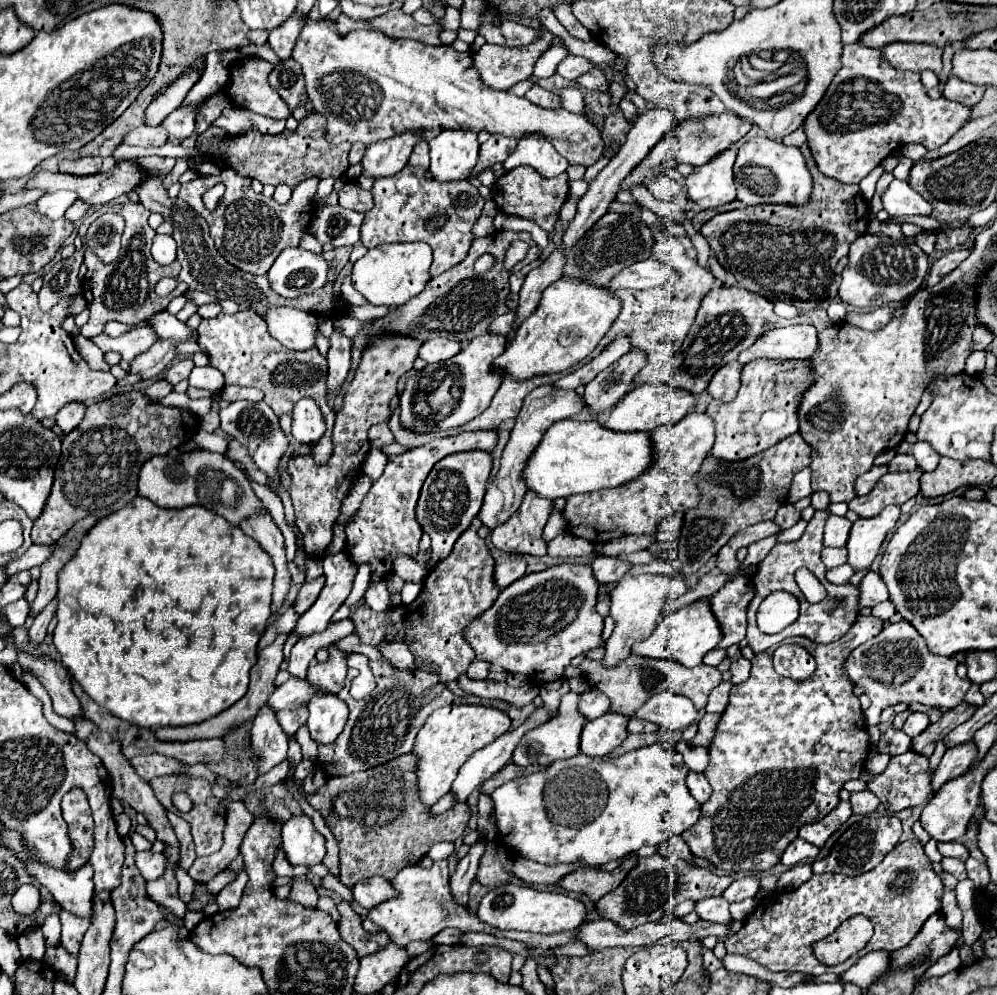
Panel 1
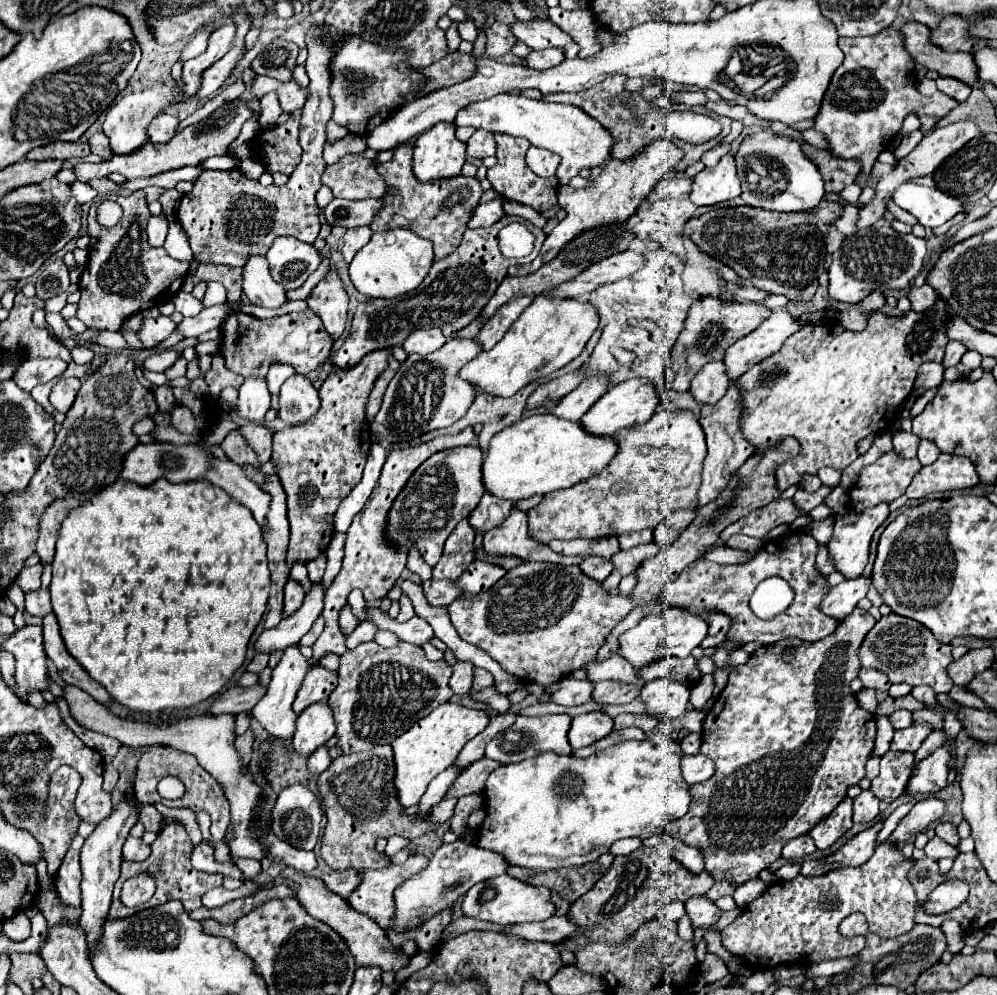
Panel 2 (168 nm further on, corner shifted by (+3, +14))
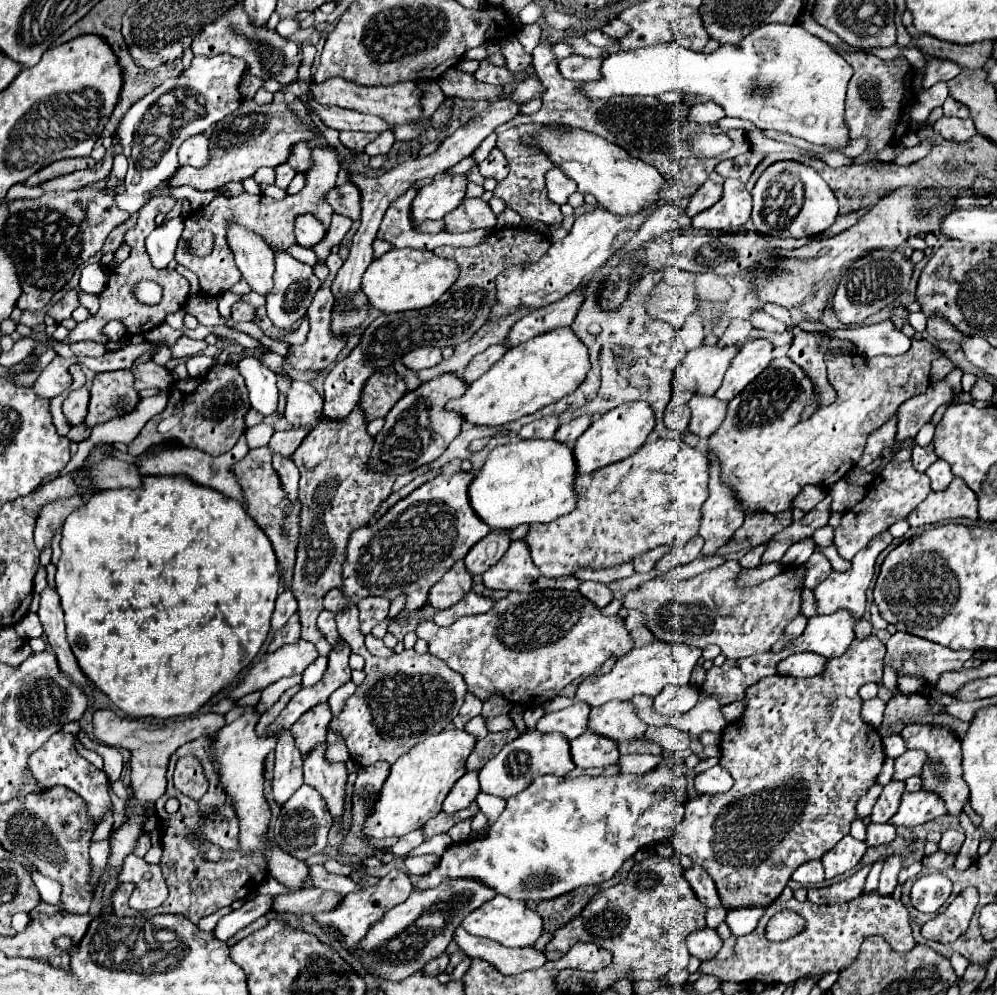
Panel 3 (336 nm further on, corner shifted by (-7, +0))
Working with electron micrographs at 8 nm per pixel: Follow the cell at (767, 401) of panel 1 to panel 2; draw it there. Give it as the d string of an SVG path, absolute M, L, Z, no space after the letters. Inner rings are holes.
M735 382L729 384L727 394L713 406L703 406L699 414L699 424L705 432L707 440L707 458L703 466L703 484L699 488L699 508L713 502L729 484L731 476L745 464L745 460L753 454L753 446L741 438L741 424L739 424L739 410L737 410L737 388Z

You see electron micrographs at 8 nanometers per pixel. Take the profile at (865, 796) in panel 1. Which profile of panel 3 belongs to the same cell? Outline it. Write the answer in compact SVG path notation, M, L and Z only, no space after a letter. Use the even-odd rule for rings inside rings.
M869 822L869 824L867 824L867 840L865 840L865 844L867 844L867 846L887 844L887 842L891 842L895 836L897 836L897 828L895 828L893 824L889 824L889 822L883 822L883 824Z

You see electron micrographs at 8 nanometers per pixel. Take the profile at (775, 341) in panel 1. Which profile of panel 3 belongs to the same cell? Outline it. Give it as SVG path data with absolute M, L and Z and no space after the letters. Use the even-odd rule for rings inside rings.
M751 340L747 342L735 360L731 362L729 370L725 372L721 388L715 392L721 400L733 400L749 382L753 382L773 360L773 344L769 340Z

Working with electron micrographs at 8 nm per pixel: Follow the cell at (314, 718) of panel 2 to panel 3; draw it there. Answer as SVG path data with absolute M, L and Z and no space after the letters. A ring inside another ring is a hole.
M327 742L319 744L305 756L303 774L305 782L311 784L317 792L321 792L323 800L327 800L329 812L333 818L343 814L343 798L345 798L345 780L347 770L343 762L329 762L325 758Z

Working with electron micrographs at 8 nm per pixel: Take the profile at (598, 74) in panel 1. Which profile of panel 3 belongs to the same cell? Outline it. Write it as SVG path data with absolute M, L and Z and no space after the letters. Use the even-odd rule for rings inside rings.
M579 54L559 60L559 72L567 80L597 80L601 70L601 58L585 58Z

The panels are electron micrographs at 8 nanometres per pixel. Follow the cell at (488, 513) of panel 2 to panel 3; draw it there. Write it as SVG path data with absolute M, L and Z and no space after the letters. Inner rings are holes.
M491 530L479 544L475 544L467 556L465 556L465 566L471 574L483 574L489 570L493 564L499 562L499 558L507 552L511 544L511 530Z

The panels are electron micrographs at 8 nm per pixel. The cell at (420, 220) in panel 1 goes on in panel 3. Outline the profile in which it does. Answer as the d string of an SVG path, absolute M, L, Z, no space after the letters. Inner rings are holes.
M465 198L445 218L445 232L467 232L475 228L493 228L495 214L481 198Z

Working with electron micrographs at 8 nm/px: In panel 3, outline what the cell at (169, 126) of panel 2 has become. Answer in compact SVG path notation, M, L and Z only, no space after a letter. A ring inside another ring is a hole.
M195 134L189 136L181 146L179 146L179 162L189 164L189 166L203 166L209 162L209 152L207 152L207 136L205 134Z

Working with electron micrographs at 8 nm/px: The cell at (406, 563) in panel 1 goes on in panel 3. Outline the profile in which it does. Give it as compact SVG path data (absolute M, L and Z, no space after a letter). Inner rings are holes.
M475 716L475 718L471 718L471 720L469 720L469 724L465 726L465 730L467 730L467 732L471 732L471 734L475 734L475 736L477 736L477 740L479 740L479 738L483 738L483 736L489 732L489 730L487 730L487 722L485 722L485 718L483 718L483 716L479 716L479 718L477 718L477 716Z

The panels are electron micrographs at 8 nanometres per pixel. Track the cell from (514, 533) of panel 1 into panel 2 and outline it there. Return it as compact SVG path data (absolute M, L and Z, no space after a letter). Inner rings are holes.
M511 510L509 518L497 528L483 536L483 550L489 556L517 556L527 562L553 562L553 564L579 564L581 556L561 556L547 546L537 546L527 536L527 514Z

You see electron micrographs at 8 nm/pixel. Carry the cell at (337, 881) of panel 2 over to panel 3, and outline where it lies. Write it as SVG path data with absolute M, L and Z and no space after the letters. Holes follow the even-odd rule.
M309 888L299 890L291 894L281 894L273 900L275 912L297 912L297 914L319 914L319 912L331 912L335 904L343 900L343 894L335 894L321 888Z

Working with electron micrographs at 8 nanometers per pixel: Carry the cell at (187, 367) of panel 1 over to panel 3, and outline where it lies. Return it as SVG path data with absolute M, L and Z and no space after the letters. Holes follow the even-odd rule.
M153 360L145 364L135 364L133 374L135 374L135 390L143 390L143 388L169 390L171 384L175 382L171 370L167 366L155 364Z

